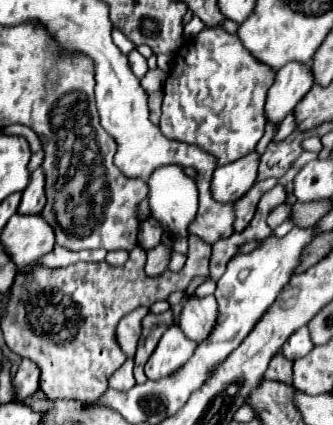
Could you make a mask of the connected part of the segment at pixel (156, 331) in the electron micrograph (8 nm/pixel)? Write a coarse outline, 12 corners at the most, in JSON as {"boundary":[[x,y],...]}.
{"boundary":[[173,311],[143,319],[135,353],[135,379],[145,383],[143,367],[165,329],[173,325]]}

